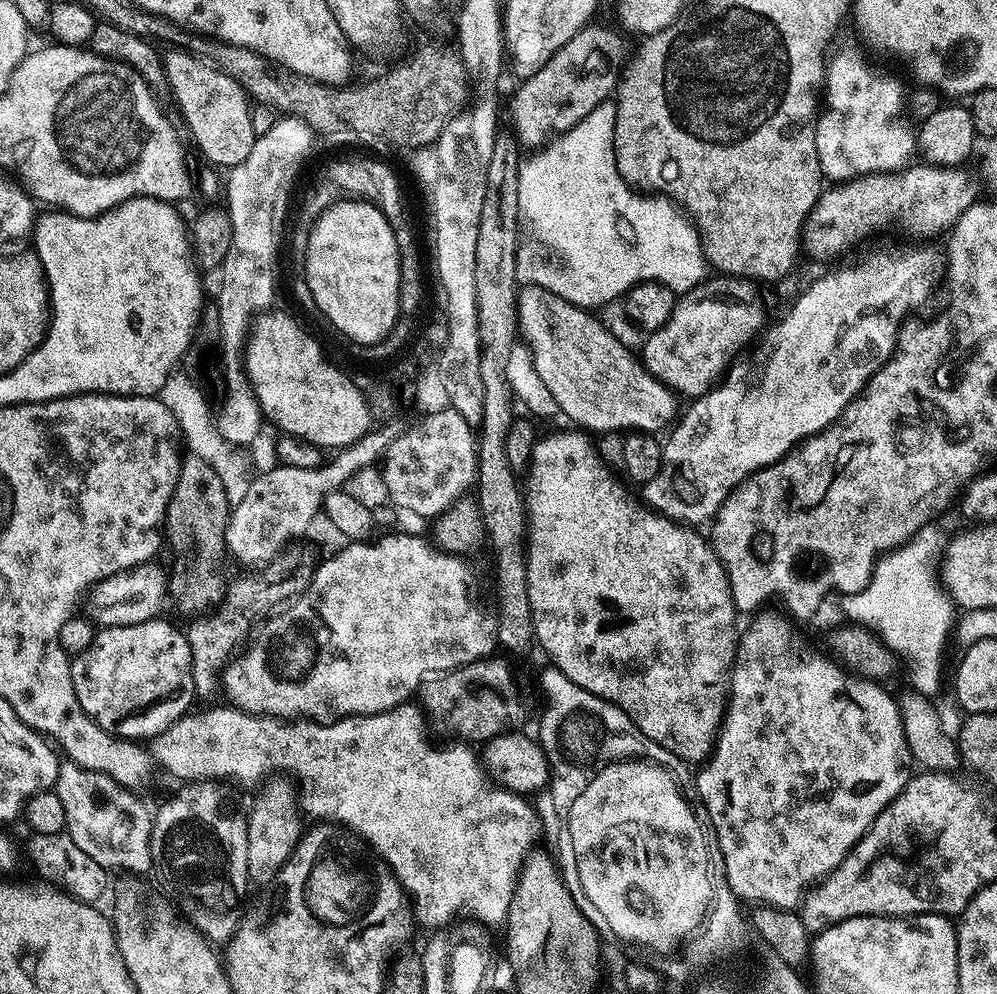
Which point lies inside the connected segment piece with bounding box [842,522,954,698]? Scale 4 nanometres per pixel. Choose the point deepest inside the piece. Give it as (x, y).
(905, 603)

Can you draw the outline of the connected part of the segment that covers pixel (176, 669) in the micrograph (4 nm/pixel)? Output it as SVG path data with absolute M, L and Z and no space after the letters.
M161 618L144 620L140 624L114 624L97 631L94 642L86 650L71 657L74 694L86 710L86 714L102 730L121 740L137 742L151 741L153 736L162 734L194 704L196 691L192 677L190 642L183 631Z

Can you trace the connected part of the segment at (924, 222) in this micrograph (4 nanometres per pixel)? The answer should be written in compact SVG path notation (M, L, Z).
M927 162L915 163L903 172L861 176L829 188L832 188L829 192L821 191L820 201L804 223L802 237L806 252L820 260L842 251L850 242L882 227L887 220L900 220L903 216L916 216L916 228L920 232L951 229L956 219L981 199L980 180L968 166L942 168Z

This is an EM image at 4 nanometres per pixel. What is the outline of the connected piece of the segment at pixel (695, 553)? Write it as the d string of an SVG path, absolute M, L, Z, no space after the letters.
M583 431L556 432L553 436L537 439L533 446L531 465L526 472L528 492L526 488L526 578L530 610L532 611L533 634L535 643L549 656L551 663L570 682L582 686L582 690L590 690L598 698L618 706L654 742L658 742L673 756L684 760L700 762L713 749L718 729L722 723L722 711L726 706L726 681L736 658L737 633L732 633L738 613L736 603L732 601L732 591L728 585L722 562L716 556L707 539L699 536L695 527L678 524L668 516L661 516L643 506L628 494L627 490L608 473L608 468L600 464L600 456L596 448L587 440Z

